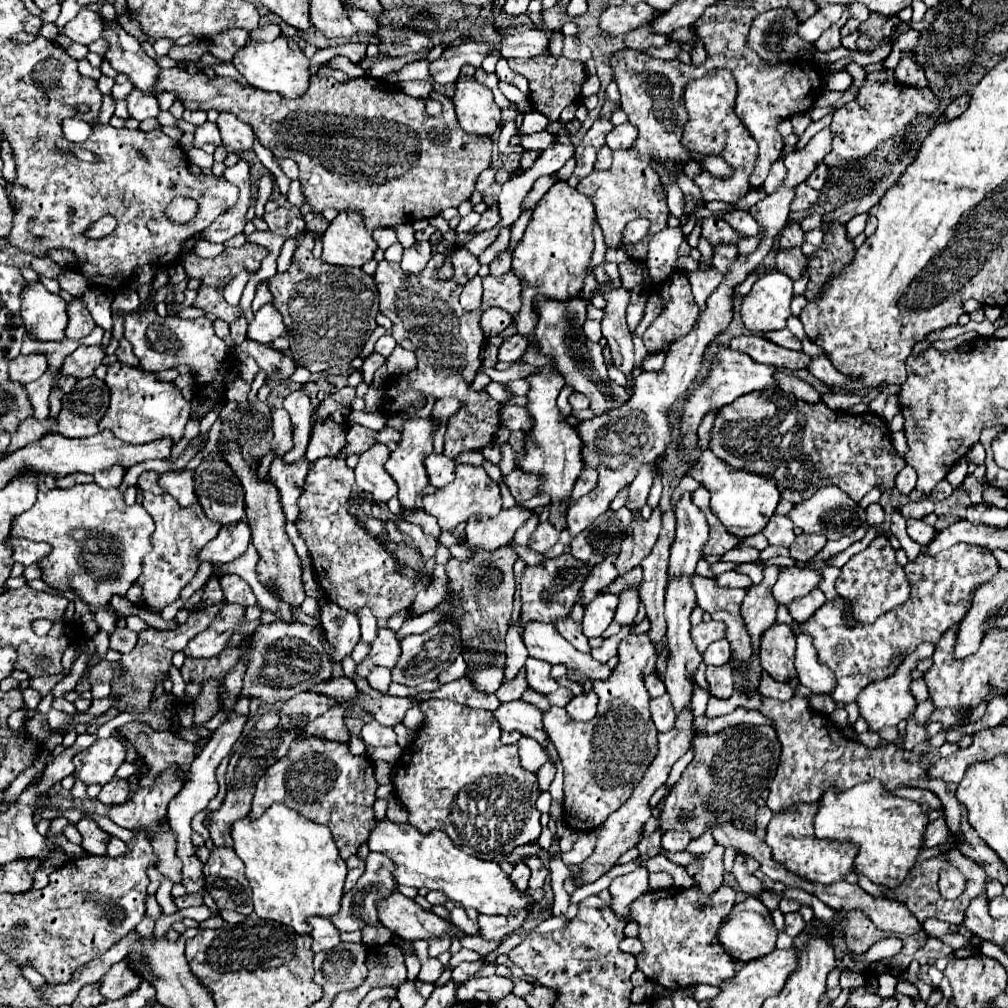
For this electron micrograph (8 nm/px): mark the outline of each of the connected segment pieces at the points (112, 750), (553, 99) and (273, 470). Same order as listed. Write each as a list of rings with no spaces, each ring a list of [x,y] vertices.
[[[106,738],[106,740],[96,740],[90,748],[78,752],[72,762],[76,766],[76,776],[84,784],[108,784],[120,764],[126,758],[124,746],[116,738]]]
[[[542,54],[542,56],[536,56],[536,58],[528,58],[528,60],[524,60],[524,58],[510,58],[508,64],[510,64],[510,68],[514,72],[518,72],[518,74],[528,78],[530,88],[532,88],[532,94],[530,94],[532,108],[542,112],[544,116],[548,116],[552,122],[558,120],[560,112],[570,102],[580,98],[580,84],[586,78],[582,62],[572,62],[572,60],[564,58],[564,56],[552,58],[550,54]]]
[[[272,452],[272,454],[274,454],[274,462],[270,466],[270,482],[280,492],[280,504],[282,504],[286,518],[296,522],[296,518],[298,518],[296,500],[302,494],[302,484],[310,470],[310,462],[308,462],[308,458],[302,458],[292,464],[286,464],[282,456],[278,456],[276,452]]]

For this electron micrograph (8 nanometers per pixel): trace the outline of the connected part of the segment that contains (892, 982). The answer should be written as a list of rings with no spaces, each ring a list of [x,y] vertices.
[[[881,973],[878,975],[879,989],[876,992],[877,995],[886,999],[893,997],[896,993],[897,979],[889,973]]]

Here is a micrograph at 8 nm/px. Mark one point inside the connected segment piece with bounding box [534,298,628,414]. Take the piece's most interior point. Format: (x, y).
(559, 333)

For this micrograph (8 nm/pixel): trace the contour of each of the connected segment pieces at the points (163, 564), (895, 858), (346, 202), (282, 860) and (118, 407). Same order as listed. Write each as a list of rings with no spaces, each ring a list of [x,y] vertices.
[[[144,492],[144,508],[156,522],[156,530],[150,536],[152,552],[144,558],[142,574],[126,596],[138,608],[162,614],[168,604],[174,604],[180,598],[182,588],[188,586],[190,580],[196,576],[200,564],[198,554],[210,540],[216,538],[222,524],[212,522],[200,506],[180,508],[176,498],[172,498],[170,494],[154,496],[150,492]]]
[[[880,780],[856,784],[850,790],[836,792],[828,788],[814,816],[814,830],[818,838],[848,840],[862,846],[862,874],[874,884],[896,888],[904,882],[922,848],[922,836],[928,824],[928,814],[920,804],[890,794]]]
[[[170,68],[162,70],[162,86],[158,86],[158,92],[162,90],[174,92],[188,110],[230,112],[250,124],[260,144],[272,150],[274,156],[284,156],[298,162],[302,194],[312,206],[312,212],[322,214],[328,208],[338,212],[360,210],[364,212],[364,222],[370,232],[376,228],[394,228],[422,218],[432,218],[450,206],[458,208],[464,200],[470,200],[480,172],[490,166],[490,138],[466,134],[458,126],[454,102],[440,92],[430,92],[430,98],[442,104],[442,114],[432,118],[424,110],[424,98],[412,98],[400,88],[396,90],[386,80],[376,80],[370,76],[336,82],[314,74],[310,76],[310,88],[306,94],[288,100],[278,92],[264,92],[250,84],[244,86],[230,76],[208,78],[202,70],[188,74],[182,68]]]
[[[274,804],[256,820],[238,820],[232,828],[232,840],[234,852],[246,864],[254,912],[260,918],[292,926],[298,934],[310,934],[312,926],[314,952],[330,952],[342,942],[340,930],[326,918],[332,918],[340,912],[346,862],[342,860],[326,826],[306,820],[288,806]]]
[[[116,362],[112,366],[108,366],[108,374],[104,380],[110,388],[110,408],[104,414],[104,418],[100,420],[100,430],[108,428],[112,430],[120,440],[128,442],[128,444],[146,444],[158,438],[172,438],[174,442],[178,442],[184,436],[184,426],[190,420],[190,402],[182,398],[182,394],[178,392],[178,388],[172,382],[158,382],[154,378],[152,372]]]

